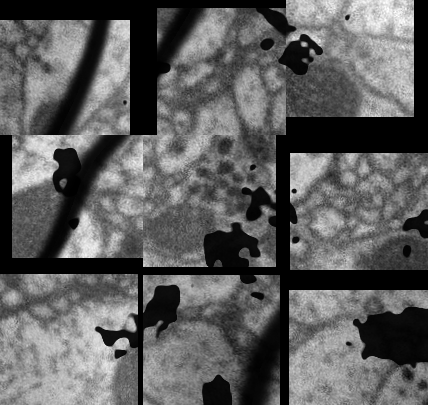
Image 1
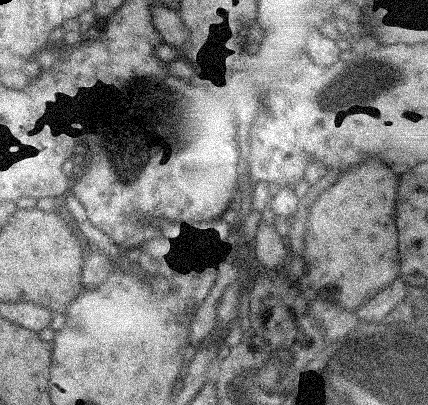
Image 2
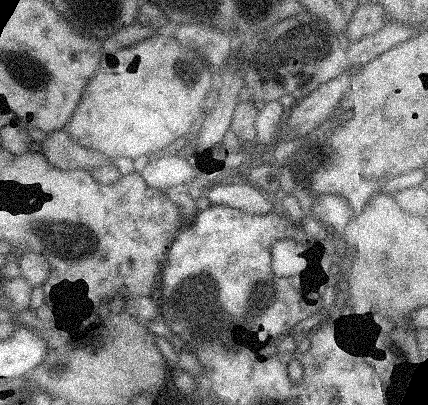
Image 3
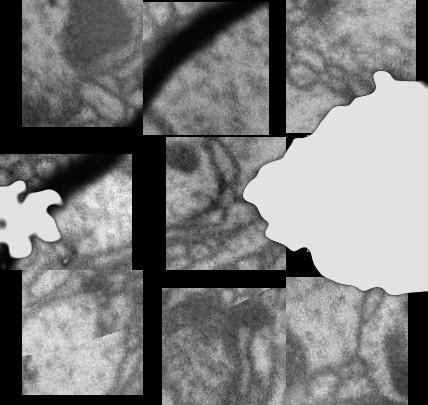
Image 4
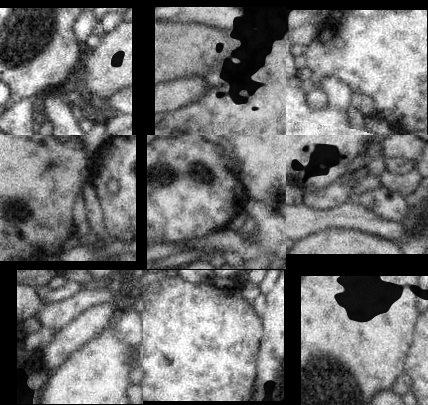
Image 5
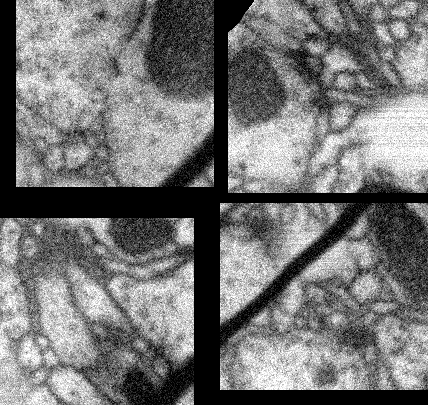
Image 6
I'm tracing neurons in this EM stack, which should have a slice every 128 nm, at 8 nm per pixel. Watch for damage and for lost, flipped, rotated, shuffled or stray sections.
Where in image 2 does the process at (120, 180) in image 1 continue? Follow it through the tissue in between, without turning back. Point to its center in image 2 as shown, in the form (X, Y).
(169, 25)

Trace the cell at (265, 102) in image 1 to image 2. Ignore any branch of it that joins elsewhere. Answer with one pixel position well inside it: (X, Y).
(270, 251)

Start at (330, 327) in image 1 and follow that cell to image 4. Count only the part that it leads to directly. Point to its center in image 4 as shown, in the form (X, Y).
(298, 307)

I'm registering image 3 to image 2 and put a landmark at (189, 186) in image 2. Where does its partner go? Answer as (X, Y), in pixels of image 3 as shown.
(225, 251)

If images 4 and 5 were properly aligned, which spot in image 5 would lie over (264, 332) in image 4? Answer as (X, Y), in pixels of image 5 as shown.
(259, 326)

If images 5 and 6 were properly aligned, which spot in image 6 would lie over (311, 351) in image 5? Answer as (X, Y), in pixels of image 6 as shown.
(154, 106)

